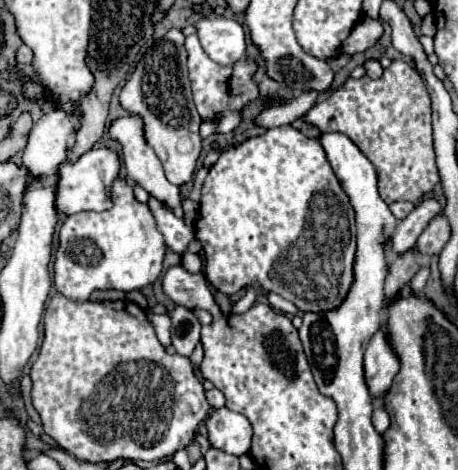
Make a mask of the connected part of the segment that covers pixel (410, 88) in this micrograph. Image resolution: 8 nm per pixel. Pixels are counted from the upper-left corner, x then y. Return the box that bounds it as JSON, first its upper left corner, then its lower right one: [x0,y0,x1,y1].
[301,61,439,205]

